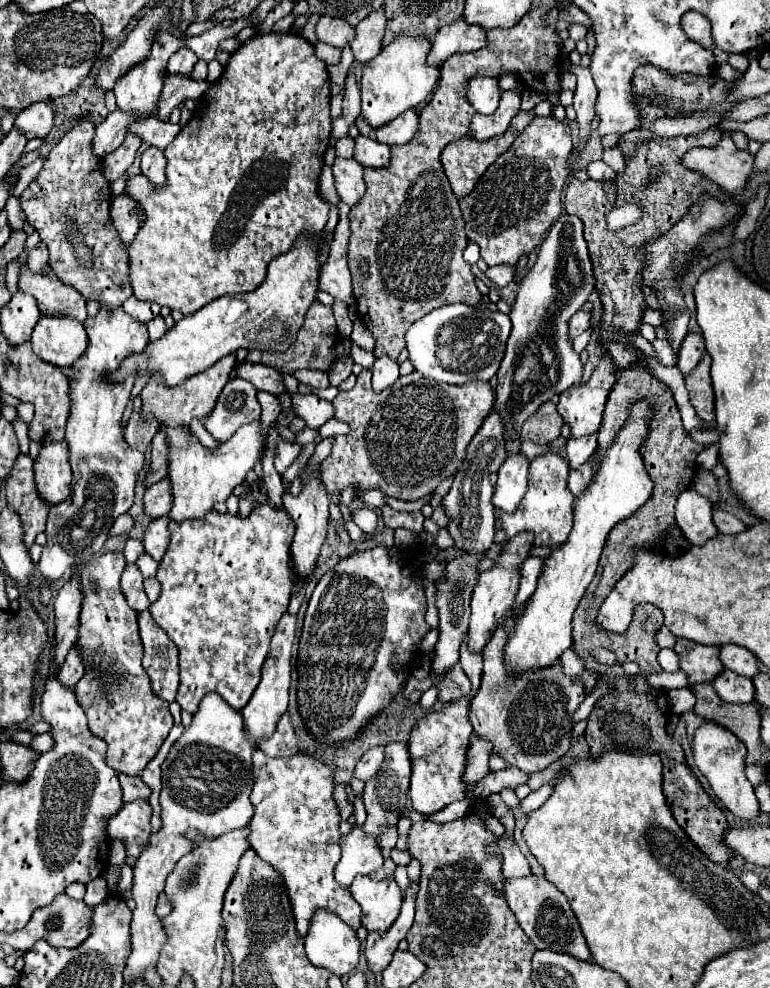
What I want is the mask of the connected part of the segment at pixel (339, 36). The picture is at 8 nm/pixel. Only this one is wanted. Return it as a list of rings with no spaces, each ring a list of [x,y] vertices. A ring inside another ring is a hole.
[[[322,16],[316,24],[316,36],[330,46],[344,48],[354,40],[354,28],[348,22],[342,22],[342,18]]]

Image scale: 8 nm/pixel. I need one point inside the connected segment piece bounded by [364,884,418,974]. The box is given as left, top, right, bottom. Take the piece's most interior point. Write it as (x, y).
(379, 948)

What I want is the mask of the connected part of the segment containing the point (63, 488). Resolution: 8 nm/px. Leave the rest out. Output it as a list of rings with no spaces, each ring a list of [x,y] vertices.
[[[66,442],[42,446],[38,458],[34,460],[34,478],[38,496],[48,506],[68,498],[72,492],[72,470],[68,464]]]

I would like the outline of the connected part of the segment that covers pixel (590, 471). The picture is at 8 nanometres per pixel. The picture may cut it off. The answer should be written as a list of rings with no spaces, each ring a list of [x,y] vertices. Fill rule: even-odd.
[[[584,462],[578,470],[570,470],[570,474],[568,474],[568,488],[572,490],[572,494],[580,496],[586,490],[588,482],[592,480],[592,476],[594,476],[594,468],[592,468],[590,462]]]

